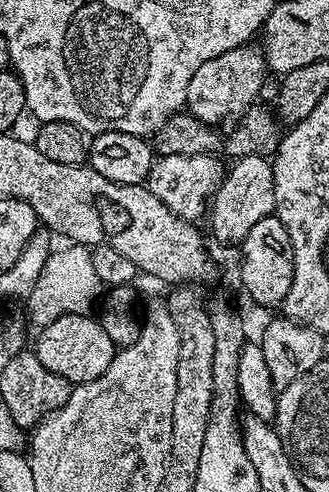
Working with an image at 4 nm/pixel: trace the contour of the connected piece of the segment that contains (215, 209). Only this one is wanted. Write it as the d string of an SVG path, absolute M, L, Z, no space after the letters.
M239 156L222 177L222 185L212 197L208 208L208 221L214 236L226 244L241 245L242 239L252 231L260 218L275 215L274 166L264 156Z

